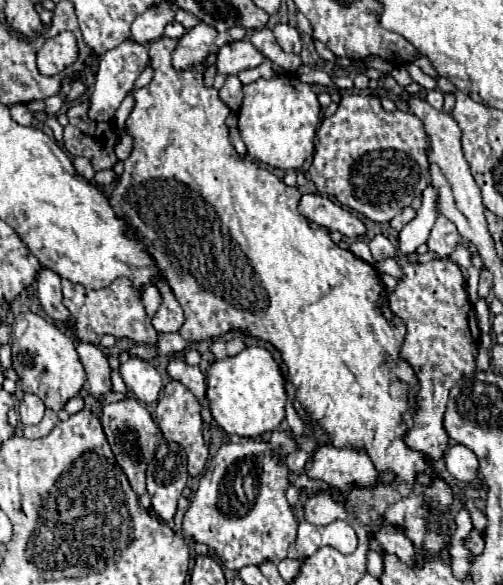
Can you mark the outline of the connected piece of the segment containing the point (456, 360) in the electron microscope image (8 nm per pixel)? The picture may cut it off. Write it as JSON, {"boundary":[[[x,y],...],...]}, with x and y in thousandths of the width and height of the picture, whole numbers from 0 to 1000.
{"boundary":[[[859,443],[851,450],[803,450],[799,463],[803,463],[803,477],[791,480],[787,497],[775,504],[775,528],[787,542],[799,545],[799,552],[807,559],[807,576],[803,576],[803,586],[795,597],[795,610],[807,621],[815,621],[815,627],[823,631],[823,638],[831,644],[831,658],[835,658],[835,665],[827,672],[827,679],[835,679],[835,692],[823,699],[823,726],[819,726],[819,733],[811,733],[803,740],[803,754],[819,771],[839,774],[851,788],[871,788],[871,785],[879,785],[883,771],[891,768],[891,740],[879,730],[879,713],[887,703],[893,670],[899,658],[907,658],[907,651],[915,651],[915,644],[946,634],[942,600],[950,600],[954,562],[950,562],[942,535],[938,535],[942,525],[930,515],[930,504],[922,497],[918,463],[907,450],[899,450],[895,443]]]}

